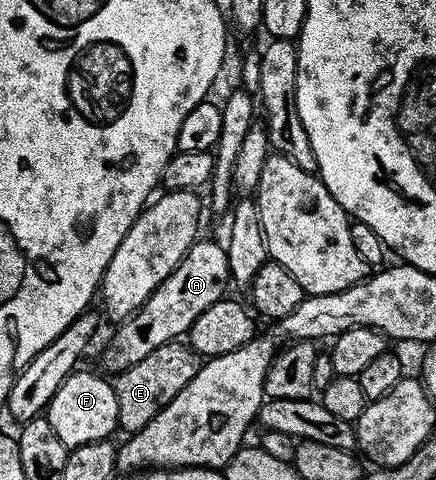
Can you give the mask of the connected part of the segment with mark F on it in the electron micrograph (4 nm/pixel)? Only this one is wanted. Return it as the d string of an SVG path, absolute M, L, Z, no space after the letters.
M75 369L64 380L64 384L56 388L56 396L52 396L44 411L48 424L52 424L56 436L60 436L60 440L64 440L68 448L107 441L111 437L109 434L118 430L118 409L113 381L109 377L101 378L90 370L82 369Z

